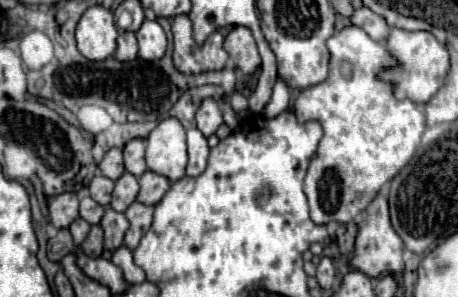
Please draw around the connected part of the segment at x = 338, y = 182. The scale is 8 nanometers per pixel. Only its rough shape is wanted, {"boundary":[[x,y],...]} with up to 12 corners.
{"boundary":[[357,26],[327,40],[325,82],[295,100],[323,138],[311,220],[355,220],[413,158],[423,110]]}

